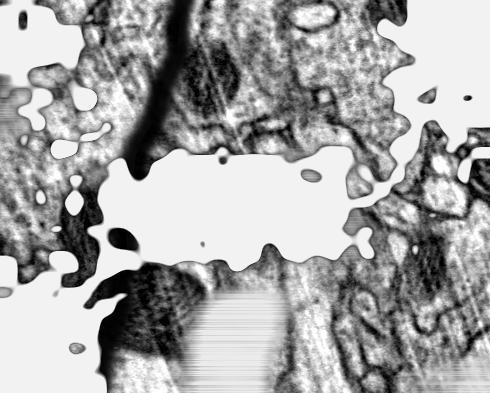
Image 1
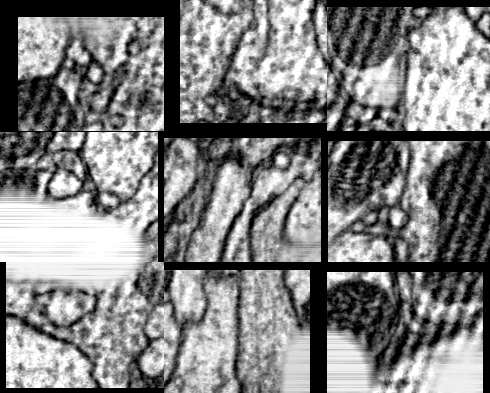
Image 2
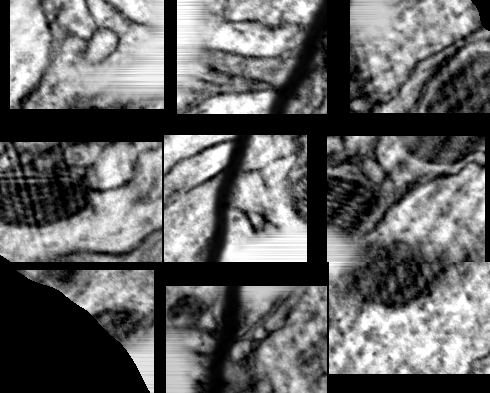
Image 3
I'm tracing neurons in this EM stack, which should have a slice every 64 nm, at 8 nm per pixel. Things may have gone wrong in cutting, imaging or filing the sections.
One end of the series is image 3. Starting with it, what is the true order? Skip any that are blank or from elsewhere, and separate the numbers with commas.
3, 2, 1

